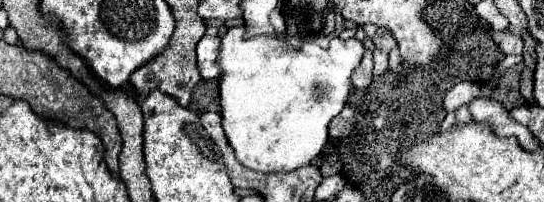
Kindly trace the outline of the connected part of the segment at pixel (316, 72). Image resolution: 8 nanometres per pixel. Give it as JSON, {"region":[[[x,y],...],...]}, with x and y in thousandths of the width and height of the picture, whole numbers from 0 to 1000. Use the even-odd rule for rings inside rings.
{"region":[[[447,134],[417,144],[417,163],[406,183],[399,292],[406,342],[403,490],[410,639],[439,807],[480,856],[531,856],[568,817],[601,718],[601,639],[608,589],[623,569],[638,510],[642,450],[649,441],[645,361],[664,312],[667,252],[667,213],[653,183],[634,203],[612,183],[605,243],[594,243],[575,203],[557,203],[550,243],[539,243],[513,173],[472,173],[450,193]]]}

